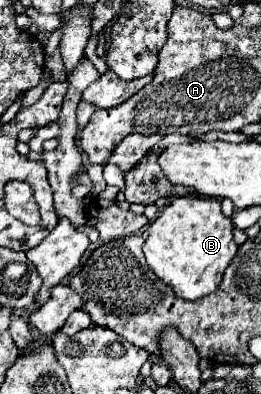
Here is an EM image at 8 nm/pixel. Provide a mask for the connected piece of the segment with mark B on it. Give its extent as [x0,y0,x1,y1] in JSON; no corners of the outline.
[143,198,237,300]

